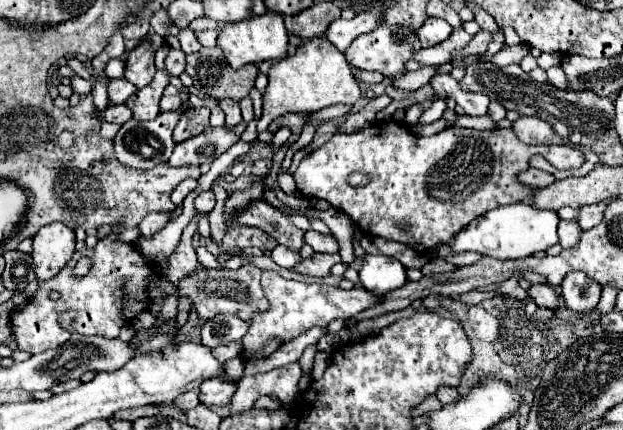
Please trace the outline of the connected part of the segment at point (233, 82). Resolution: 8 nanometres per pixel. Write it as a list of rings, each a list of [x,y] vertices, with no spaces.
[[[219,46],[203,48],[201,52],[187,56],[185,72],[193,78],[193,86],[197,86],[203,94],[219,100],[241,100],[249,96],[257,78],[255,64],[247,64],[241,70],[233,70],[227,64]]]

